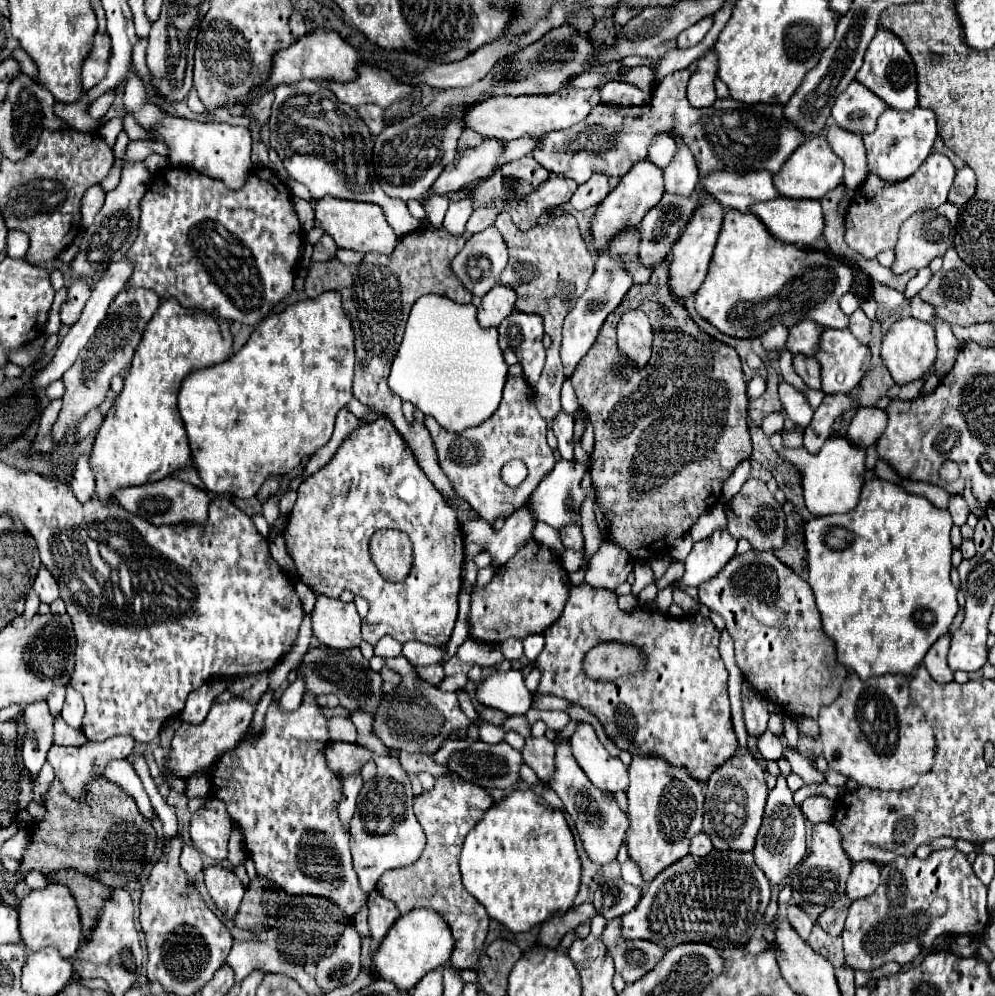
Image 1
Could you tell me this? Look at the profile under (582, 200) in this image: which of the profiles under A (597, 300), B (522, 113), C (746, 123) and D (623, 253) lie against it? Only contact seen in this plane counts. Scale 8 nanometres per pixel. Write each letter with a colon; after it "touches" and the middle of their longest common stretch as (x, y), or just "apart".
A: apart
B: apart
C: touches (593, 174)
D: apart

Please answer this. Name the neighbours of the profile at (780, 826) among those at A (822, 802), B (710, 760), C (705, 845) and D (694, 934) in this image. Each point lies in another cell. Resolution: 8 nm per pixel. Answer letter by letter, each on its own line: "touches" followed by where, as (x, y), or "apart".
A: touches (802, 812)
B: apart
C: apart
D: touches (760, 868)

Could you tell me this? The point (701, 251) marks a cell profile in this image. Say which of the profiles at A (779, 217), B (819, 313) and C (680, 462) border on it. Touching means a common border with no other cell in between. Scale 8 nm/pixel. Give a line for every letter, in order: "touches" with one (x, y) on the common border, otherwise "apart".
A: apart
B: touches (712, 251)
C: touches (669, 282)

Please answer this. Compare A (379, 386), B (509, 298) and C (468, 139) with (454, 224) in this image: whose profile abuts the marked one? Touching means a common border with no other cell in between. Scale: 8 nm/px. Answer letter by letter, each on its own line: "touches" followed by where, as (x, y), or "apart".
A: touches (450, 234)
B: apart
C: apart

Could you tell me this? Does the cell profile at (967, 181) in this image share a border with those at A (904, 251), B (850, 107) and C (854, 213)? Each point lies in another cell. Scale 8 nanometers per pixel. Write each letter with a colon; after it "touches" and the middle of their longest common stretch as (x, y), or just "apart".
A: touches (953, 204)
B: apart
C: touches (951, 185)

